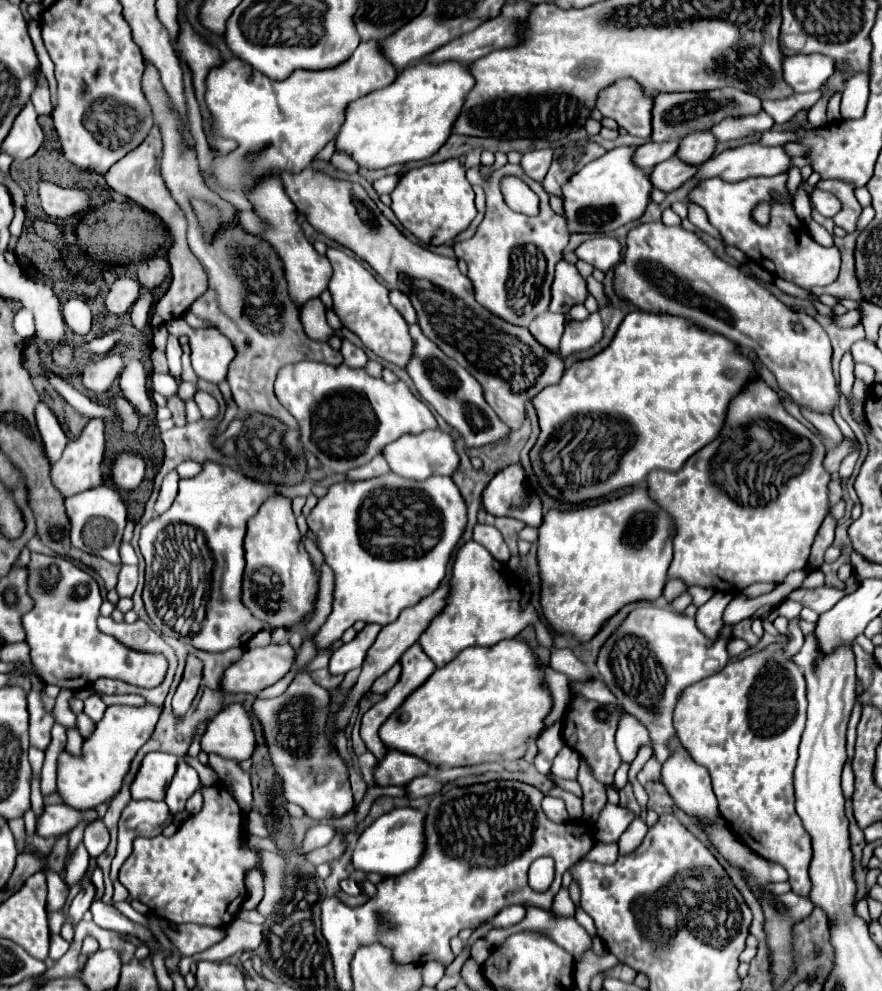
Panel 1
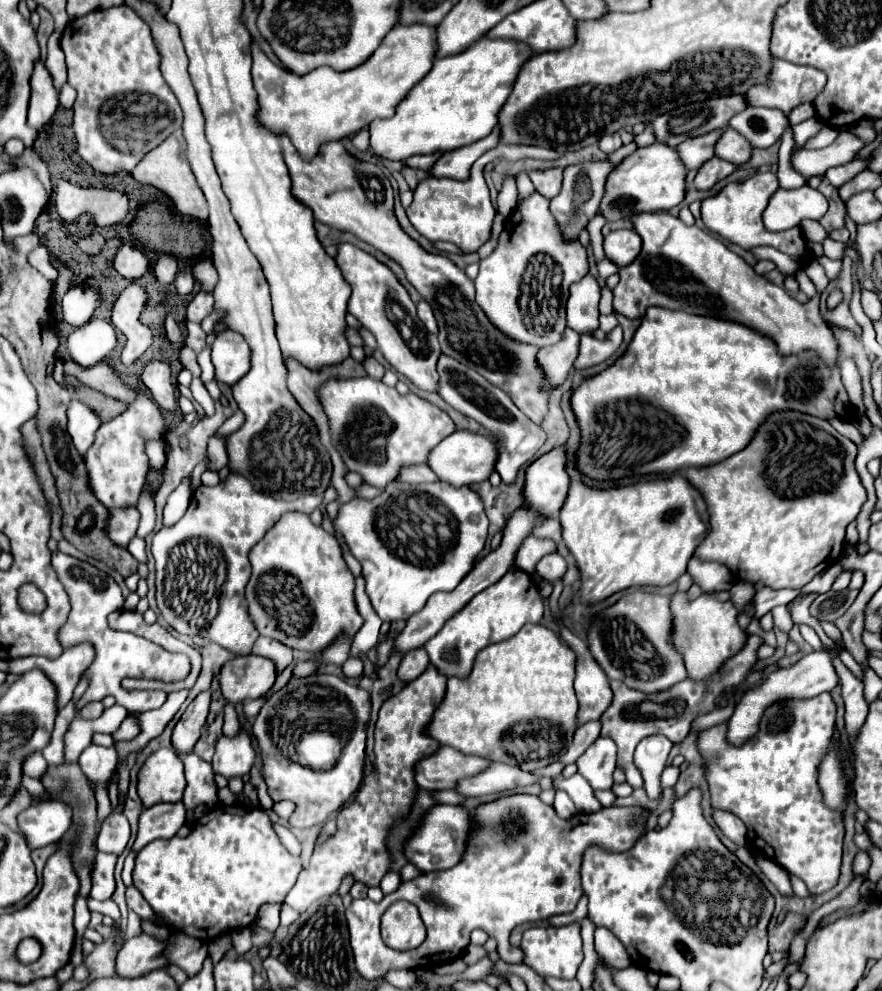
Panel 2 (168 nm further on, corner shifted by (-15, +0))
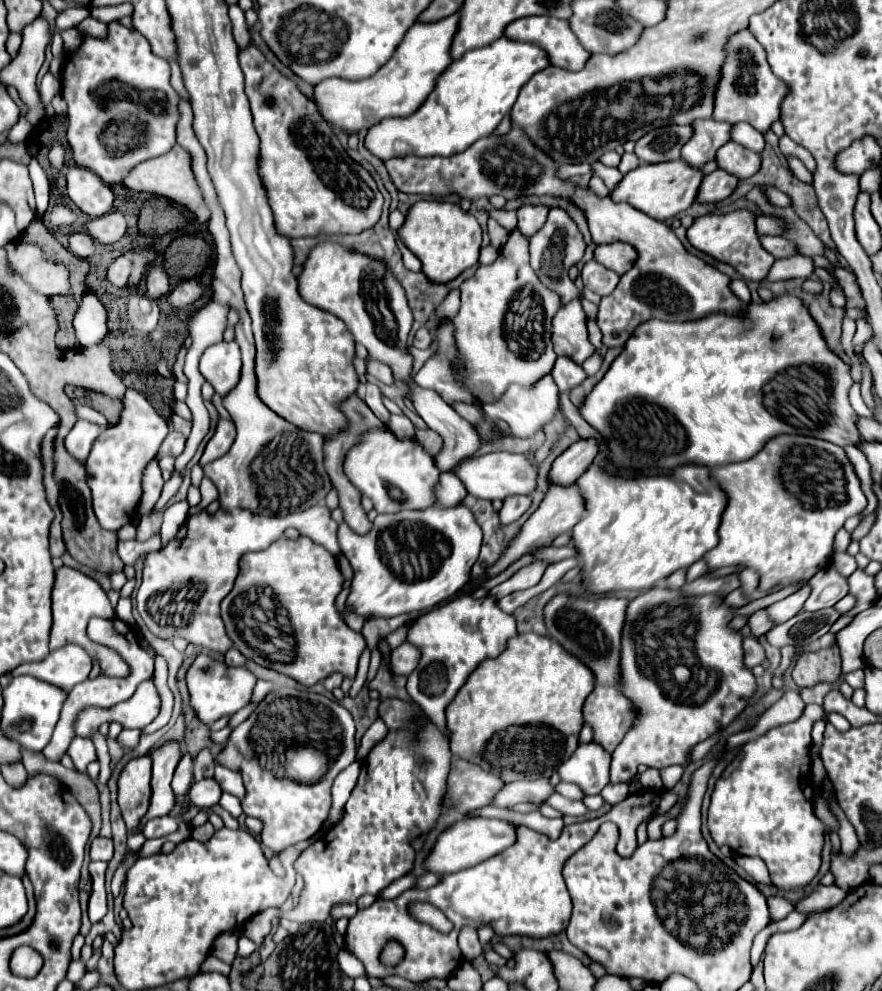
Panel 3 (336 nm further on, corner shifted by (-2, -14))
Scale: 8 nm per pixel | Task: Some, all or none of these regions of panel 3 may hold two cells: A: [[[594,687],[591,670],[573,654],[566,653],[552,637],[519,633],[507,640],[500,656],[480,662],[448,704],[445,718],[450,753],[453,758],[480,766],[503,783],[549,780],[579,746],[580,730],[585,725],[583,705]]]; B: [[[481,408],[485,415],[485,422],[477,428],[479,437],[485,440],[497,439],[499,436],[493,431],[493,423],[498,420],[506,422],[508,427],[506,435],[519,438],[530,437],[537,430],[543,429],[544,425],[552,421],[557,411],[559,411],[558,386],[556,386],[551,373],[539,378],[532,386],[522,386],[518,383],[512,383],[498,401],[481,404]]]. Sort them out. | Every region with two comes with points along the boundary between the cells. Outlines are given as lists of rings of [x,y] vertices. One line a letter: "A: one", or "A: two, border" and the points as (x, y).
A: one
B: one

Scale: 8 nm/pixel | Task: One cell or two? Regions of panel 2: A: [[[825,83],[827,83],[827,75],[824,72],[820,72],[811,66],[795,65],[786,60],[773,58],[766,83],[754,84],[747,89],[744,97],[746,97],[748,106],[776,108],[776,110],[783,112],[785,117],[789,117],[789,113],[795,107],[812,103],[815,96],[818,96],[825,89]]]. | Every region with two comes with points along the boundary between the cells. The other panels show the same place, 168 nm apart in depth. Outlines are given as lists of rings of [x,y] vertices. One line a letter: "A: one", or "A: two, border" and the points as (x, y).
A: one

